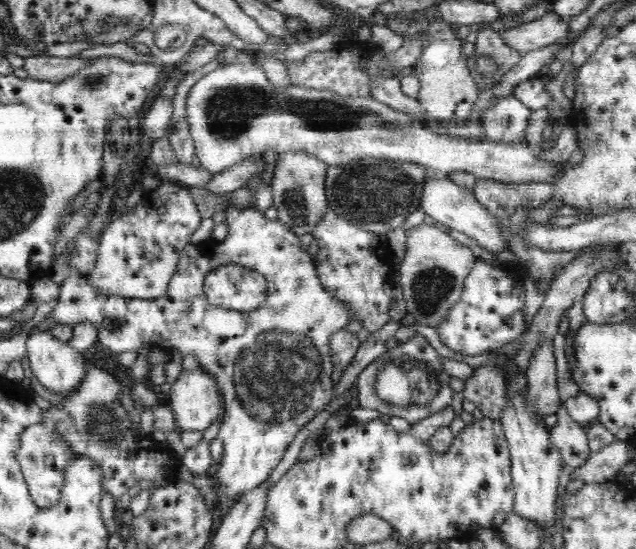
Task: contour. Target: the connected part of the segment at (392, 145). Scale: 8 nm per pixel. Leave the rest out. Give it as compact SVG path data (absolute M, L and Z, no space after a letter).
M239 51L233 63L218 67L197 81L186 99L186 120L193 136L197 159L208 172L215 174L237 165L250 155L262 155L265 150L283 153L306 151L327 165L343 165L366 158L412 162L428 167L428 176L446 177L454 171L466 171L478 179L506 183L551 183L562 164L535 157L526 143L504 144L484 139L466 139L432 132L416 115L410 115L372 98L343 98L328 90L313 90L291 86L285 90L274 89L264 68L253 64L252 52Z

